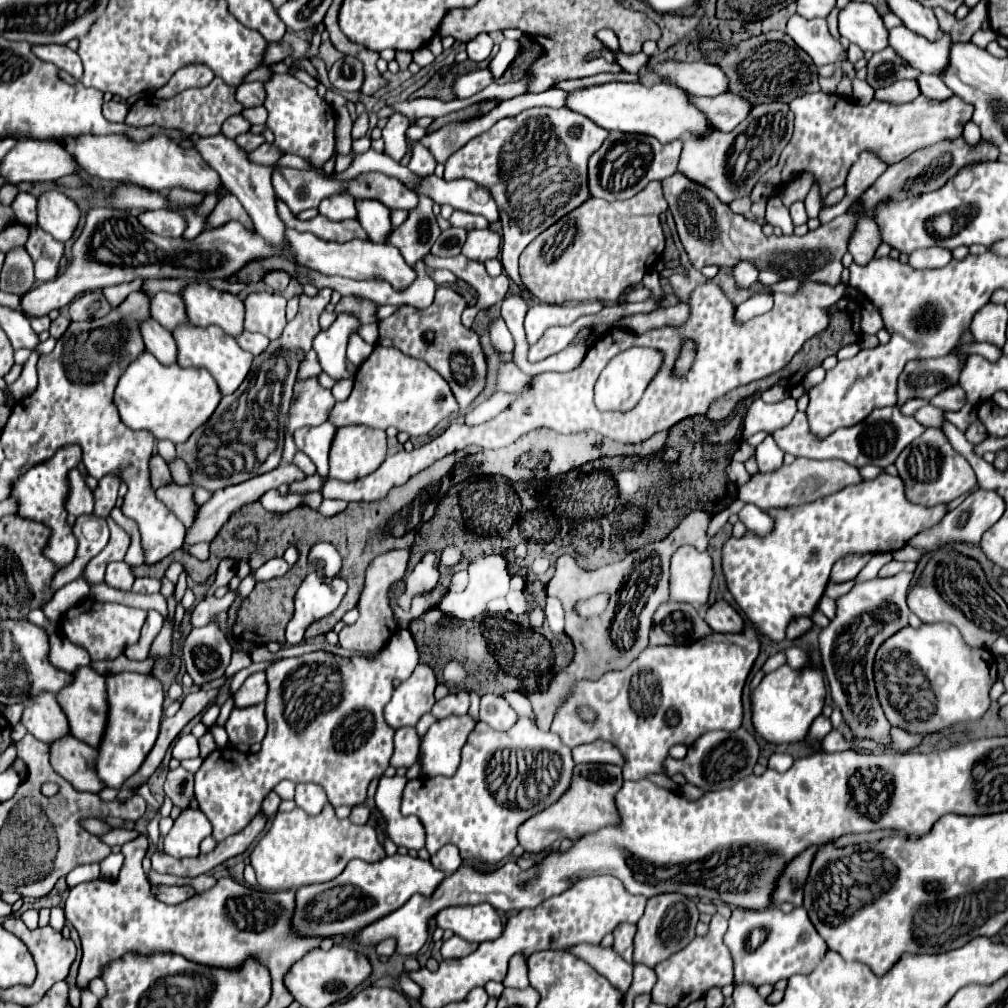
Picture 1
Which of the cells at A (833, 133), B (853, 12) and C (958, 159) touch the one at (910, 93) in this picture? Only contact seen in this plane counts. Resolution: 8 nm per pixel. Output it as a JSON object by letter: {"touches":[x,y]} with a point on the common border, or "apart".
{"A":{"touches":[896,104]},"B":"apart","C":"apart"}

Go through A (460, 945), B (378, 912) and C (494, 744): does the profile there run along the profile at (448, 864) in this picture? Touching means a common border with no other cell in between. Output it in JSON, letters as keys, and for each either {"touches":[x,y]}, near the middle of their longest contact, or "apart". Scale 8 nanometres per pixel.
{"A":"apart","B":{"touches":[437,868]},"C":{"touches":[455,846]}}

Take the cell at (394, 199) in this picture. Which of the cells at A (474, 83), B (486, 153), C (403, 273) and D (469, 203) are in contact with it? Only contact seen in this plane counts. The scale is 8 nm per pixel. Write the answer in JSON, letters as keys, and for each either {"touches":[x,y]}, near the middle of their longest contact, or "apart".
{"A":"apart","B":"apart","C":"apart","D":{"touches":[414,191]}}

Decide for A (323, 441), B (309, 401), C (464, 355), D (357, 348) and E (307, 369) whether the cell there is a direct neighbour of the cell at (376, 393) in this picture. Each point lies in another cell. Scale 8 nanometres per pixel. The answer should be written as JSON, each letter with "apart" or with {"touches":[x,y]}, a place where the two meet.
{"A":{"touches":[333,423]},"B":{"touches":[332,410]},"C":{"touches":[429,366]},"D":{"touches":[366,358]},"E":"apart"}

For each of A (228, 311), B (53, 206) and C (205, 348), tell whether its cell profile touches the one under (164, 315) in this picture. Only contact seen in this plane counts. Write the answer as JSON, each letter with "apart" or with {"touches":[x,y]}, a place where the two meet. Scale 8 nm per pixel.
{"A":{"touches":[185,308]},"B":"apart","C":{"touches":[180,325]}}

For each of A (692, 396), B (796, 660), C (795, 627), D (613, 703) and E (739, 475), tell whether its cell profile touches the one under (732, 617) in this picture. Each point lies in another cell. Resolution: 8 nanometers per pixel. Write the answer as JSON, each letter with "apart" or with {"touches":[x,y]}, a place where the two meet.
{"A":"apart","B":"apart","C":"apart","D":{"touches":[730,633]},"E":"apart"}

